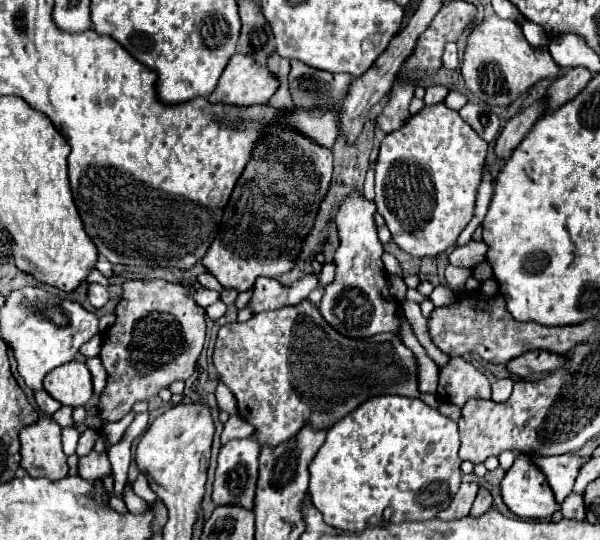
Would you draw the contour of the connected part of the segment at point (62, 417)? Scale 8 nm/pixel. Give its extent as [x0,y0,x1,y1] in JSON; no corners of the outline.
[53,406,73,428]

